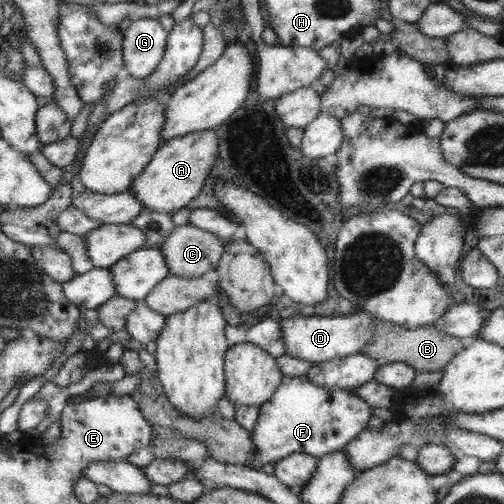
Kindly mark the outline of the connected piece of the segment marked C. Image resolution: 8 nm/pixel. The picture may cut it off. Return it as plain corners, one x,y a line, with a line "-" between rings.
192,223
178,225
160,243
170,275
196,278
216,271
225,246
222,239

